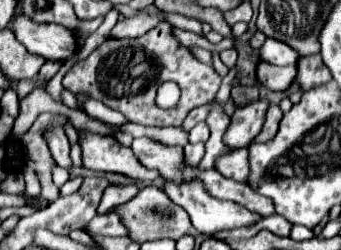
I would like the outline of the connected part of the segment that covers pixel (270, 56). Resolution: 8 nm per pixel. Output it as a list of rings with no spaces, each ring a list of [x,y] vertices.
[[[266,38],[266,42],[260,48],[260,62],[270,62],[274,66],[288,66],[298,62],[298,54],[284,42]]]

